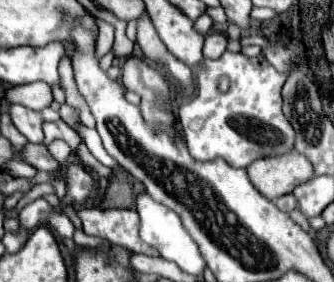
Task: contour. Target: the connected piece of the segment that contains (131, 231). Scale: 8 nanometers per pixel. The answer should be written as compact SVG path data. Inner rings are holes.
M83 206L77 210L83 230L89 236L107 238L111 244L125 246L135 254L157 256L157 250L139 240L139 214L135 210L105 210Z

